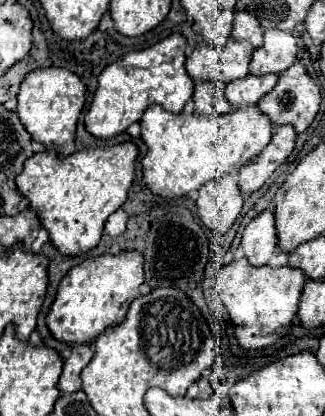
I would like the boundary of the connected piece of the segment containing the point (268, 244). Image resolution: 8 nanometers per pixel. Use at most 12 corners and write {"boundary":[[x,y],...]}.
{"boundary":[[263,210],[245,226],[241,244],[253,266],[279,248],[275,212]]}

